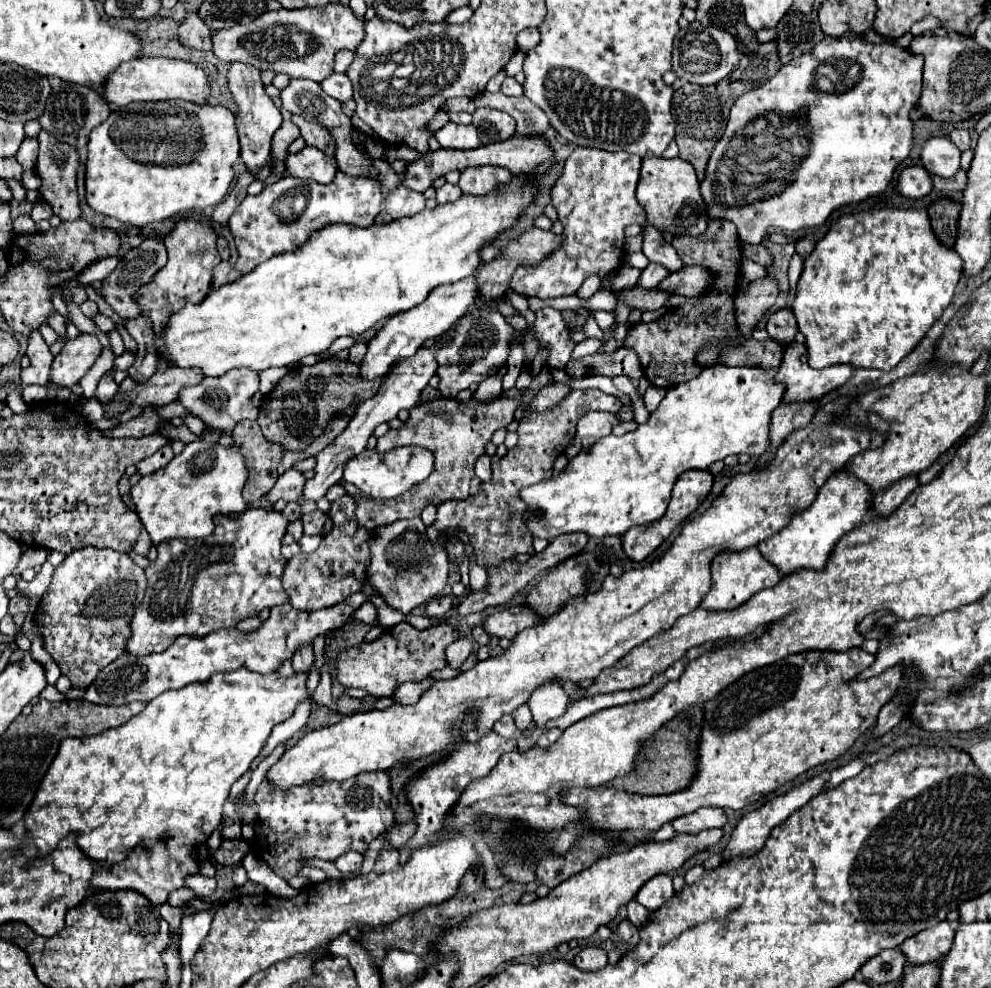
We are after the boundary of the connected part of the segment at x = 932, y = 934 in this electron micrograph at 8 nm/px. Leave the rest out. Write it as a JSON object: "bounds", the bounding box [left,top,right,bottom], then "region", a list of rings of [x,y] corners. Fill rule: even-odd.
{"bounds":[898,919,954,965],"region":[[[944,919],[940,921],[940,925],[920,931],[916,937],[910,937],[898,949],[906,955],[910,963],[922,965],[930,961],[940,961],[940,957],[944,957],[950,951],[952,941],[954,927]]]}

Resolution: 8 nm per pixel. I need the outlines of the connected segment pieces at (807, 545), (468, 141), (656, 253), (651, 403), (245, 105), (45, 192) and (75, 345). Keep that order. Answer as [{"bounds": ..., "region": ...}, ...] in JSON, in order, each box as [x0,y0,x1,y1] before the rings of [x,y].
[{"bounds":[758,469,874,575],"region":[[[840,469],[826,481],[826,485],[820,487],[816,501],[803,511],[803,517],[802,513],[792,515],[790,523],[780,533],[768,537],[764,545],[758,545],[758,549],[772,565],[780,569],[782,575],[788,575],[802,567],[822,569],[838,539],[868,517],[872,509],[872,497],[874,493],[872,489],[868,489],[868,485],[864,485],[864,481],[860,481],[854,473]]]},{"bounds":[436,123,480,149],"region":[[[446,123],[436,133],[436,139],[442,149],[476,149],[476,147],[480,147],[480,139],[478,139],[474,125]]]},{"bounds":[642,225,684,271],"region":[[[646,225],[642,231],[642,253],[650,261],[660,263],[670,271],[678,271],[684,267],[684,263],[680,261],[680,257],[674,251],[674,247],[670,243],[666,243],[662,233],[652,225]]]},{"bounds":[644,385,666,413],"region":[[[650,385],[650,389],[644,393],[644,403],[646,403],[646,409],[652,413],[652,411],[658,407],[658,403],[664,399],[664,395],[666,395],[666,389],[660,389],[660,387]]]},{"bounds":[228,63,282,179],"region":[[[230,63],[228,67],[228,91],[238,107],[236,113],[236,129],[240,139],[240,155],[250,171],[258,175],[258,179],[266,179],[270,175],[270,139],[274,131],[282,123],[280,109],[272,103],[268,93],[264,91],[264,83],[260,79],[260,69],[248,63]]]},{"bounds":[36,131,80,221],"region":[[[40,131],[38,135],[40,143],[40,153],[38,153],[38,163],[36,171],[42,179],[40,195],[46,203],[52,205],[54,215],[58,215],[62,221],[74,221],[80,217],[78,209],[78,191],[76,191],[76,169],[78,169],[78,153],[74,147],[56,141],[48,131]]]},{"bounds":[50,333,102,387],"region":[[[80,333],[76,339],[68,339],[62,351],[54,357],[50,379],[62,387],[74,385],[100,357],[102,345],[96,335]]]}]

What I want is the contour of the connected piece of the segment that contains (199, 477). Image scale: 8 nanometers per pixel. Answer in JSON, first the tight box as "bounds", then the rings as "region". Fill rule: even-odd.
{"bounds":[130,439,248,545],"region":[[[198,439],[188,443],[166,467],[152,475],[144,475],[132,485],[130,495],[136,513],[150,535],[152,545],[170,539],[200,539],[210,537],[214,531],[214,517],[240,517],[248,505],[242,499],[248,469],[240,449],[224,449],[216,439]]]}

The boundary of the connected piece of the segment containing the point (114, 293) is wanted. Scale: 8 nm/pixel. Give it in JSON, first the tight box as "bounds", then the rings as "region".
{"bounds":[102,239,166,319],"region":[[[146,239],[142,245],[138,245],[136,249],[128,251],[124,255],[124,259],[120,261],[120,265],[104,279],[104,289],[102,289],[102,297],[110,303],[110,307],[122,315],[124,319],[132,319],[138,315],[138,305],[134,303],[132,295],[140,289],[140,285],[144,285],[146,281],[150,281],[150,277],[166,263],[166,249],[164,243],[156,241],[156,239]]]}

